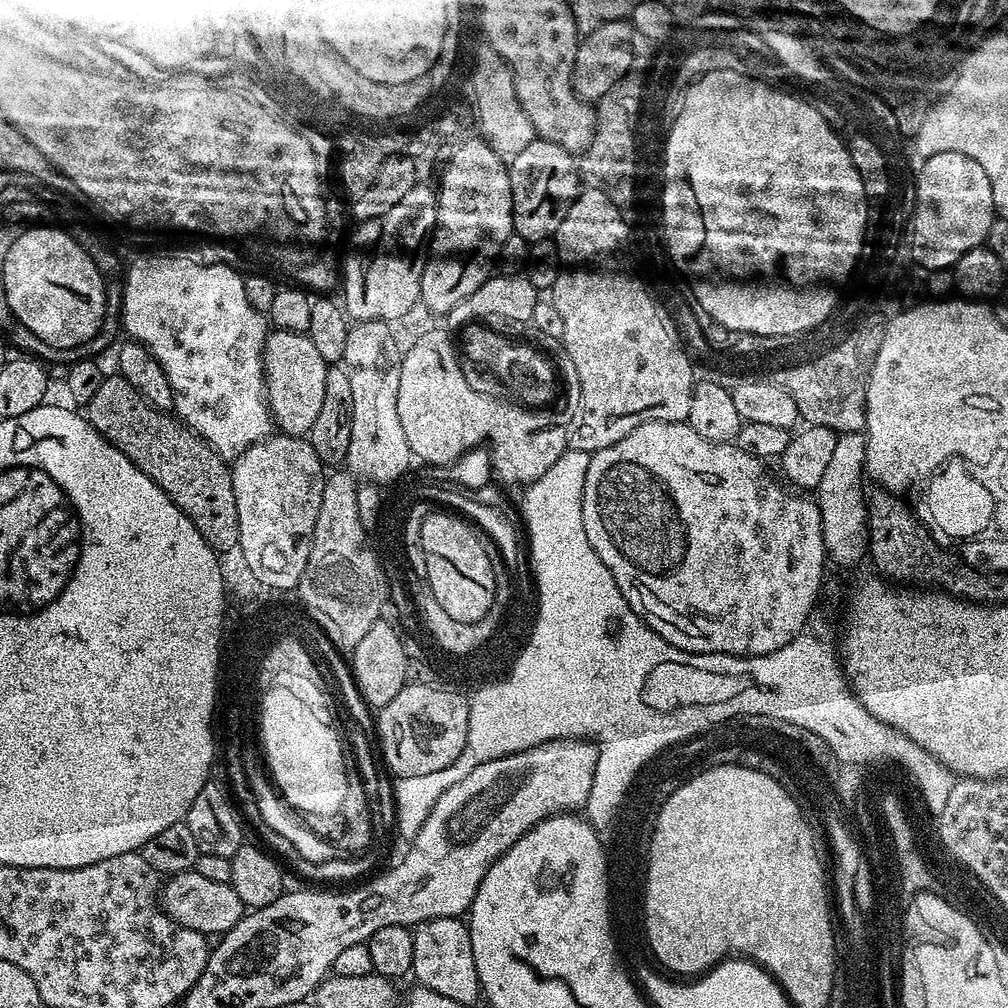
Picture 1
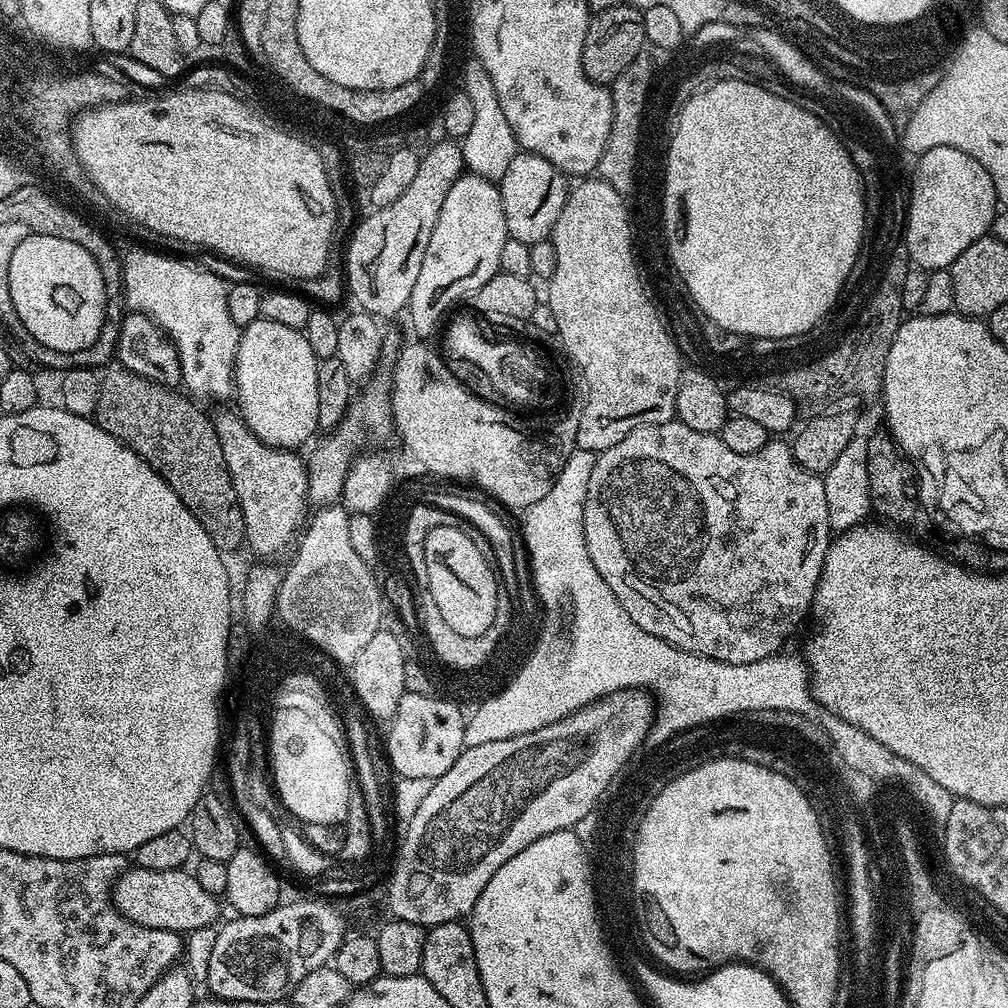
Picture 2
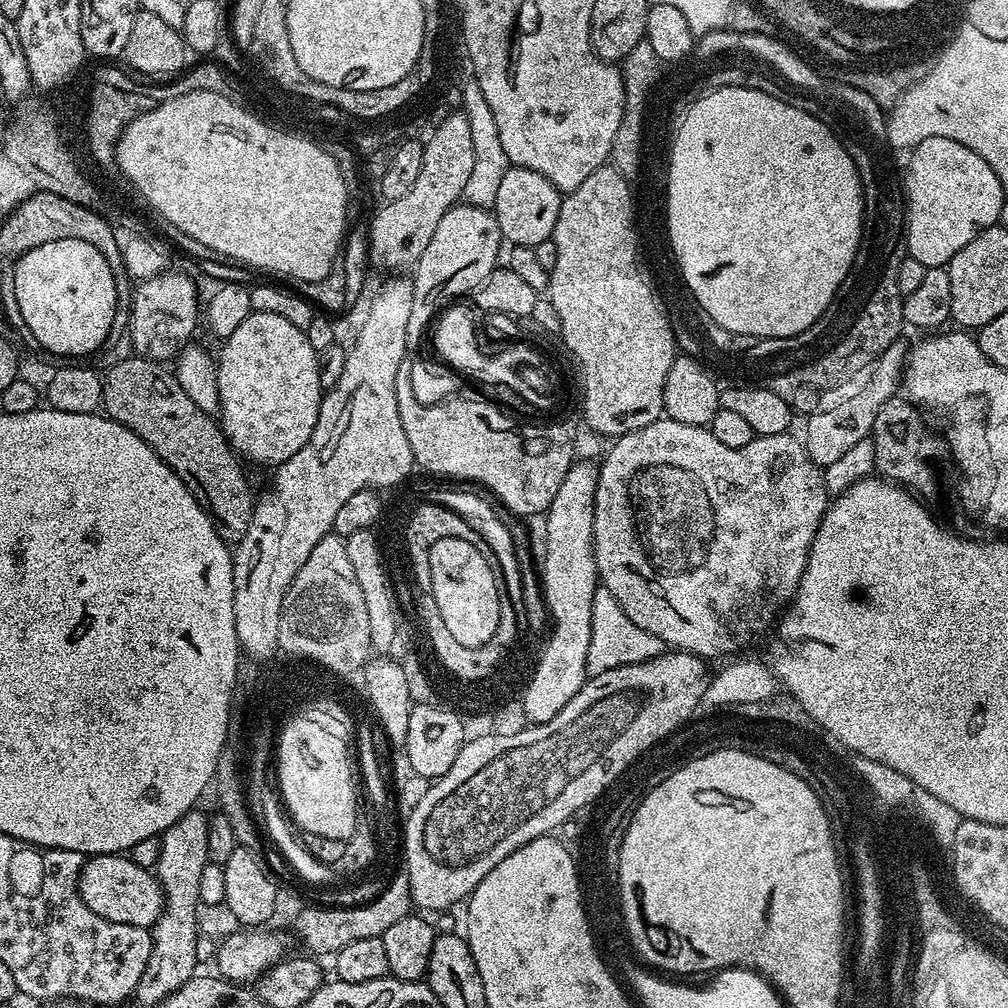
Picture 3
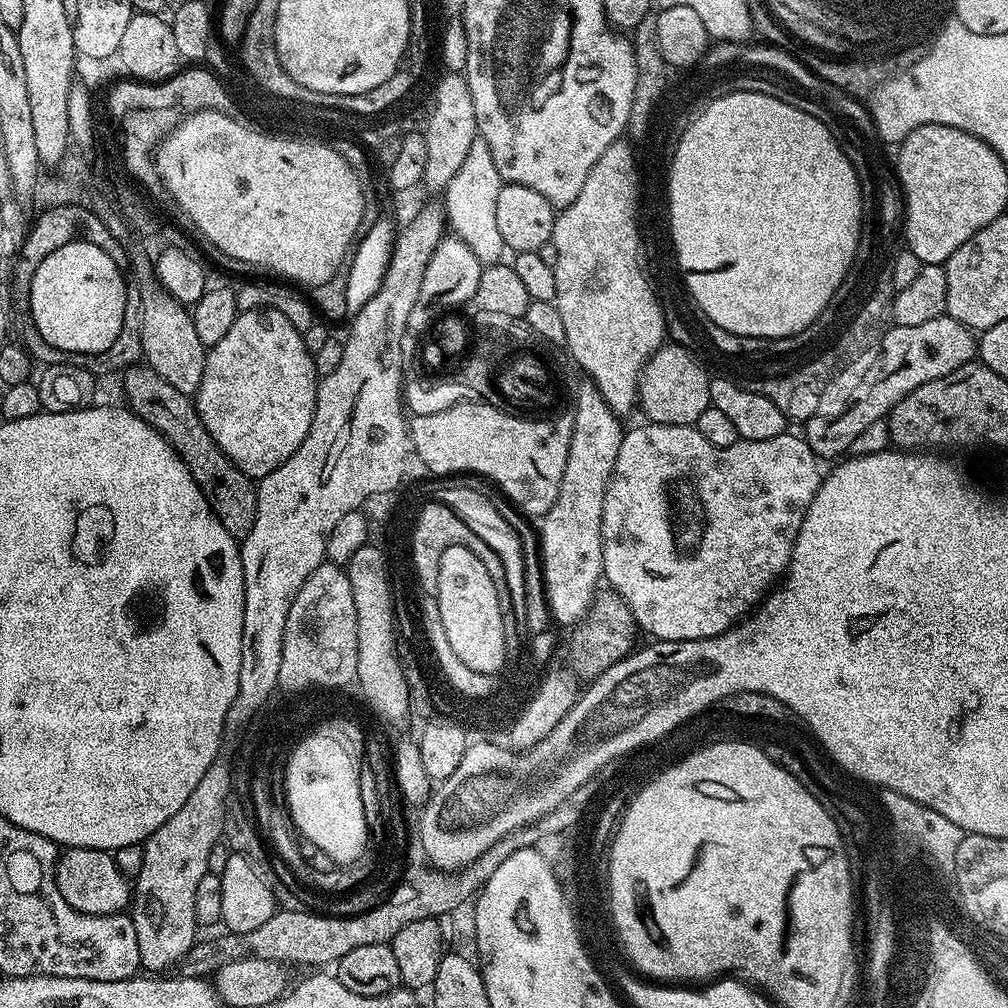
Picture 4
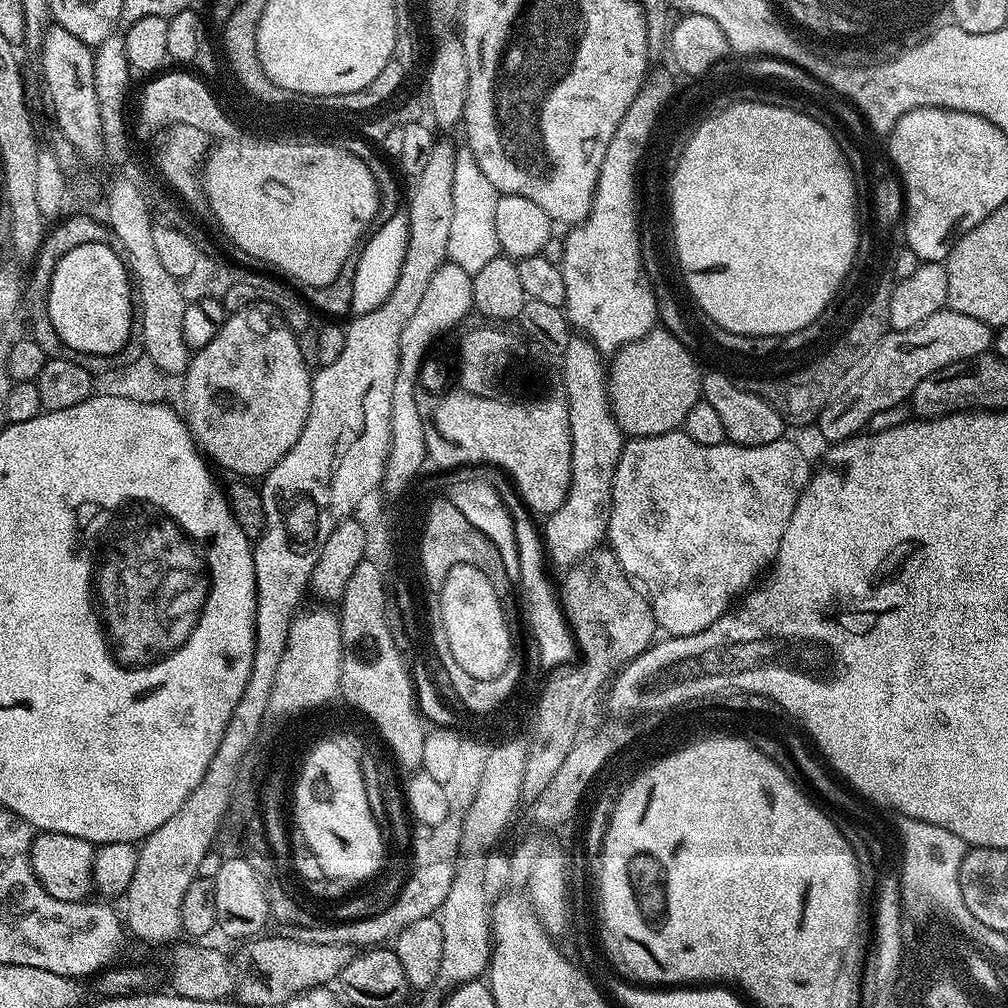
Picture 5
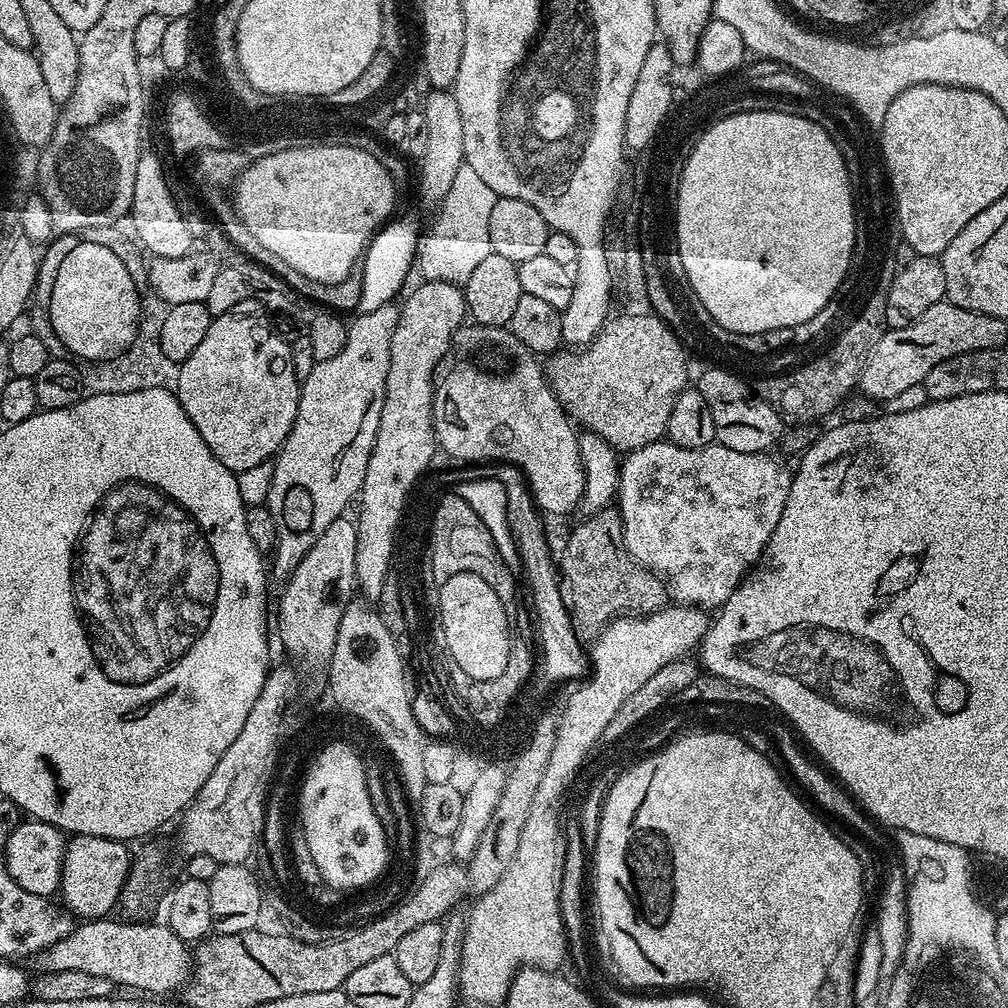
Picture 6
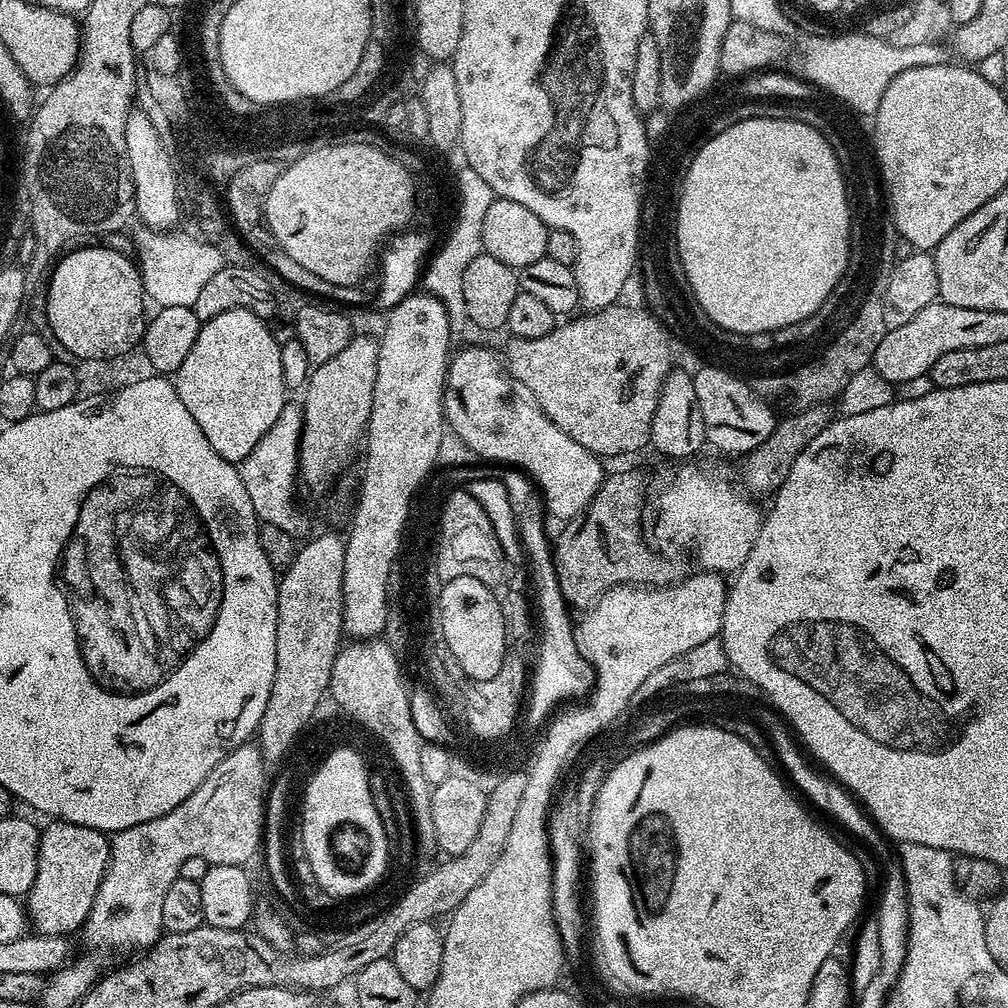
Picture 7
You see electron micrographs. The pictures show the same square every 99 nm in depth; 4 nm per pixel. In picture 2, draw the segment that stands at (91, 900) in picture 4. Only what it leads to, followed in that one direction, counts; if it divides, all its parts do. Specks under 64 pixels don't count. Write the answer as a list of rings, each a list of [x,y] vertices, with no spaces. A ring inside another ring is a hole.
[[[132,866],[121,872],[112,886],[112,905],[134,922],[154,930],[187,934],[196,932],[199,928],[208,928],[212,923],[217,923],[216,915],[220,912],[220,904],[217,897],[206,894],[206,890],[198,886],[191,871],[179,868],[146,870]]]

